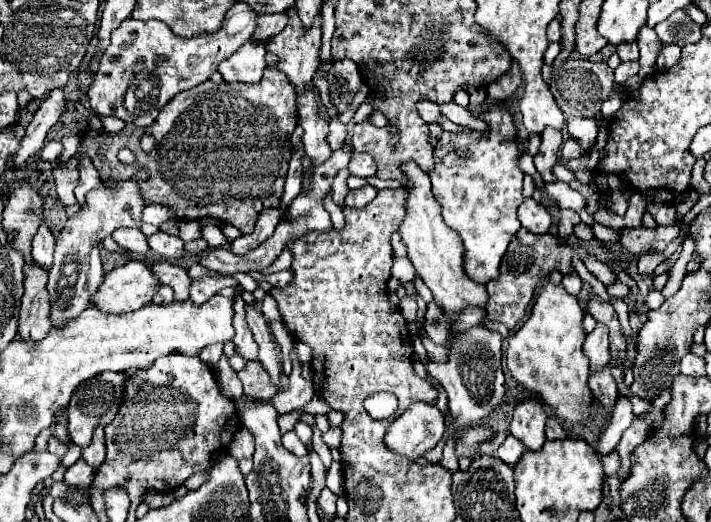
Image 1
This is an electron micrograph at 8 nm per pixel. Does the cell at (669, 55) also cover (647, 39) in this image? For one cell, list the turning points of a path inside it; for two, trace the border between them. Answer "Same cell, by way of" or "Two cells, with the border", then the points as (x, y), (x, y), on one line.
Two cells, with the border (656, 71), (655, 62), (657, 56), (660, 54), (660, 51), (662, 50), (662, 47), (664, 45)

